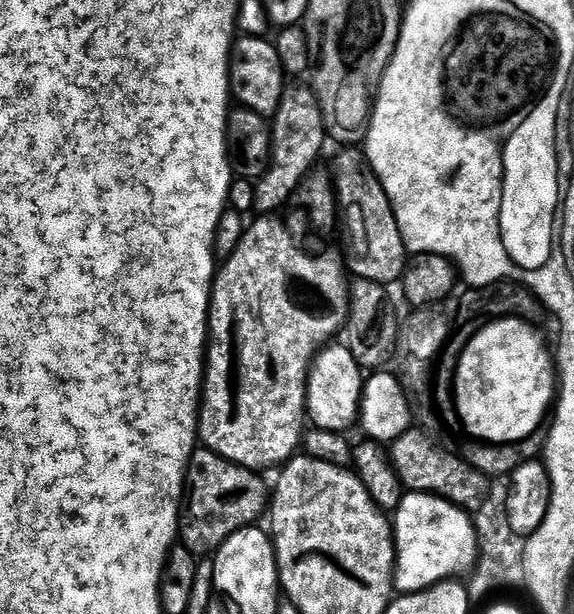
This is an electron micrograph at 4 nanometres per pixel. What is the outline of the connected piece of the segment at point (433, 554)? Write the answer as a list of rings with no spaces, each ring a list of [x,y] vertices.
[[[408,493],[394,512],[396,569],[394,587],[397,592],[424,591],[435,583],[451,580],[467,559],[478,555],[478,533],[469,512],[455,507],[438,495]]]

